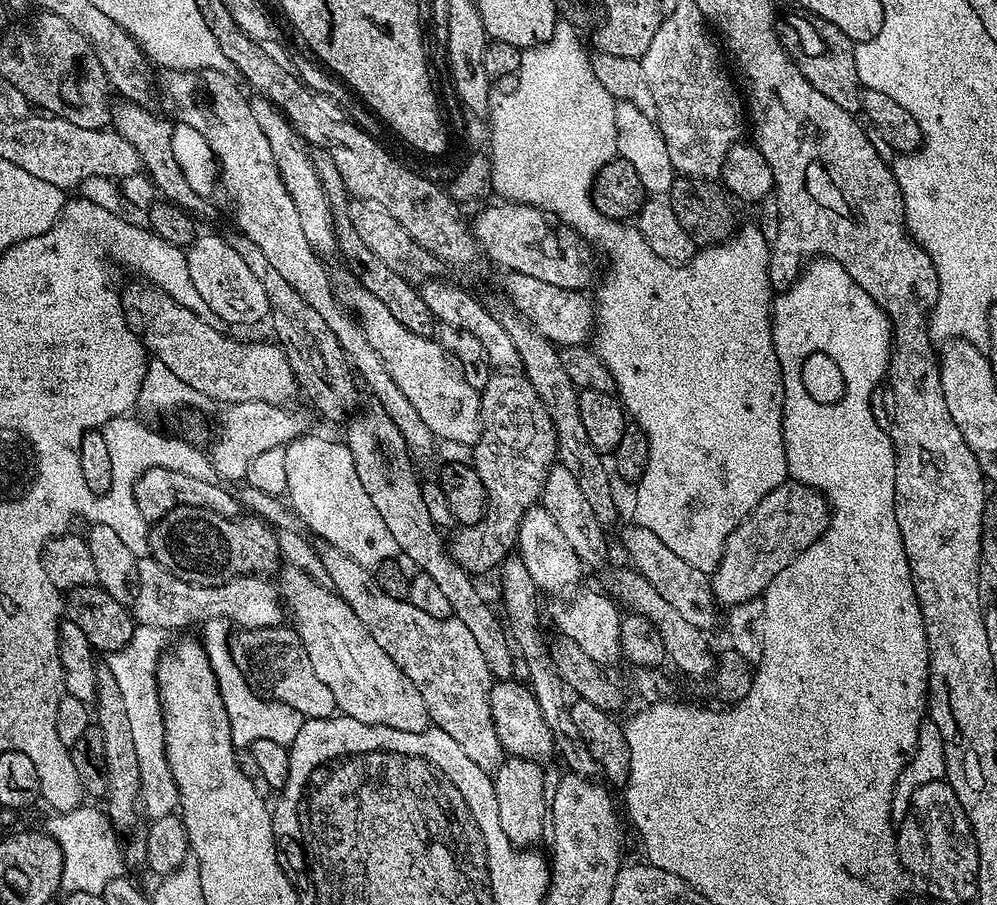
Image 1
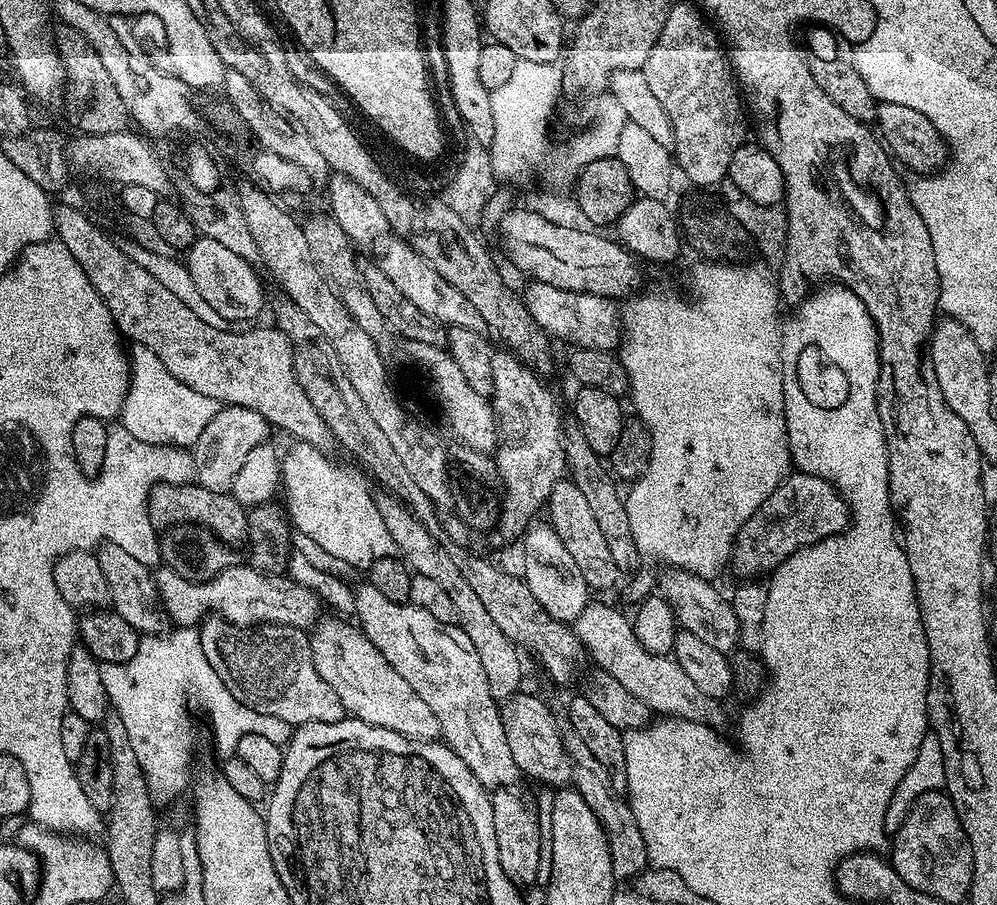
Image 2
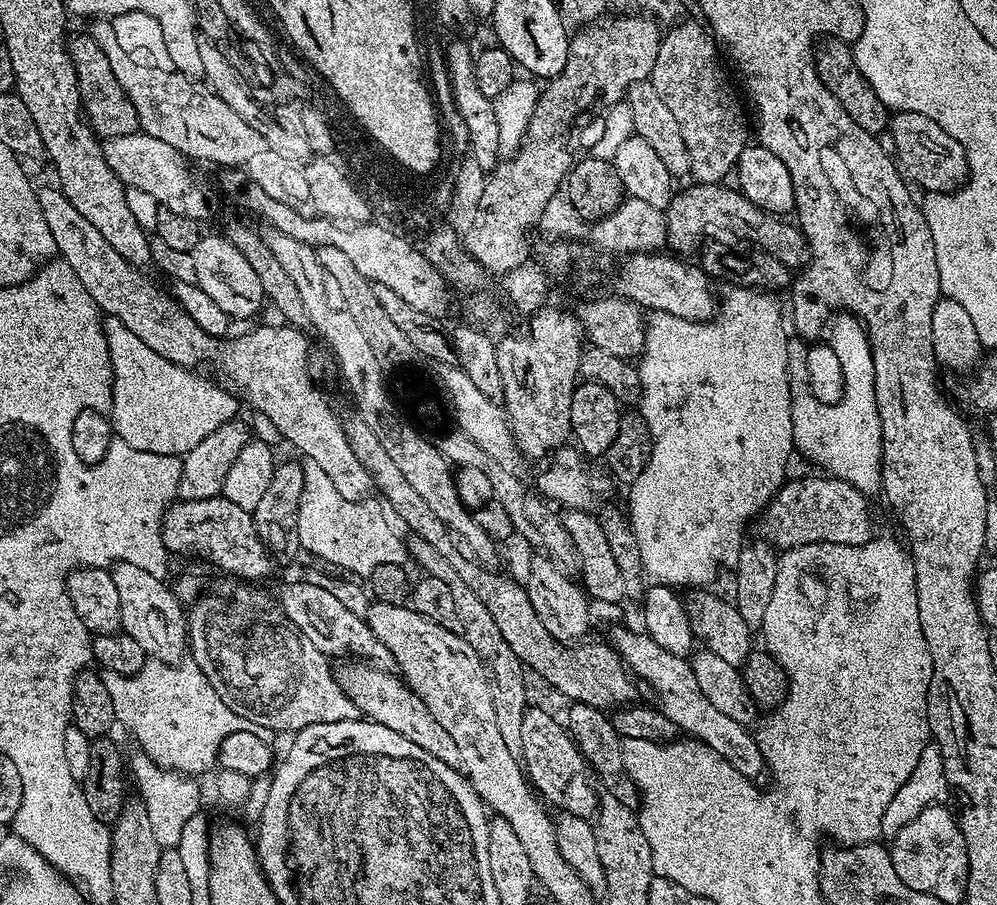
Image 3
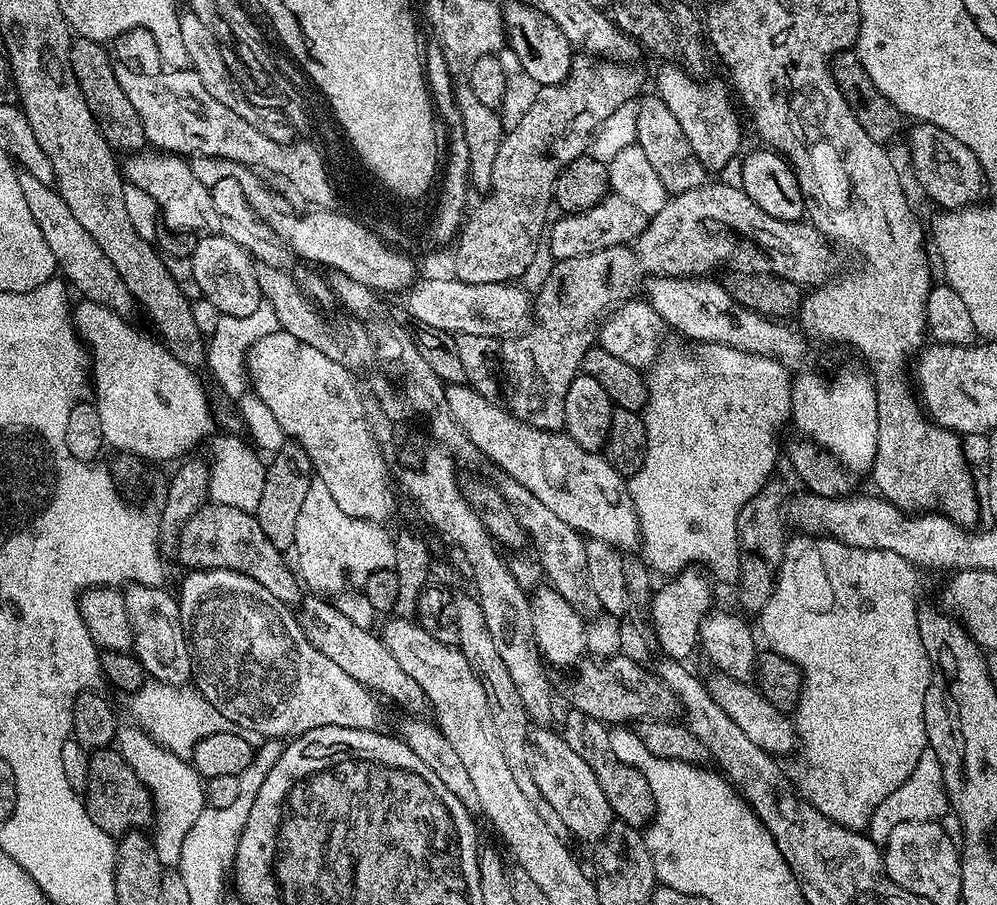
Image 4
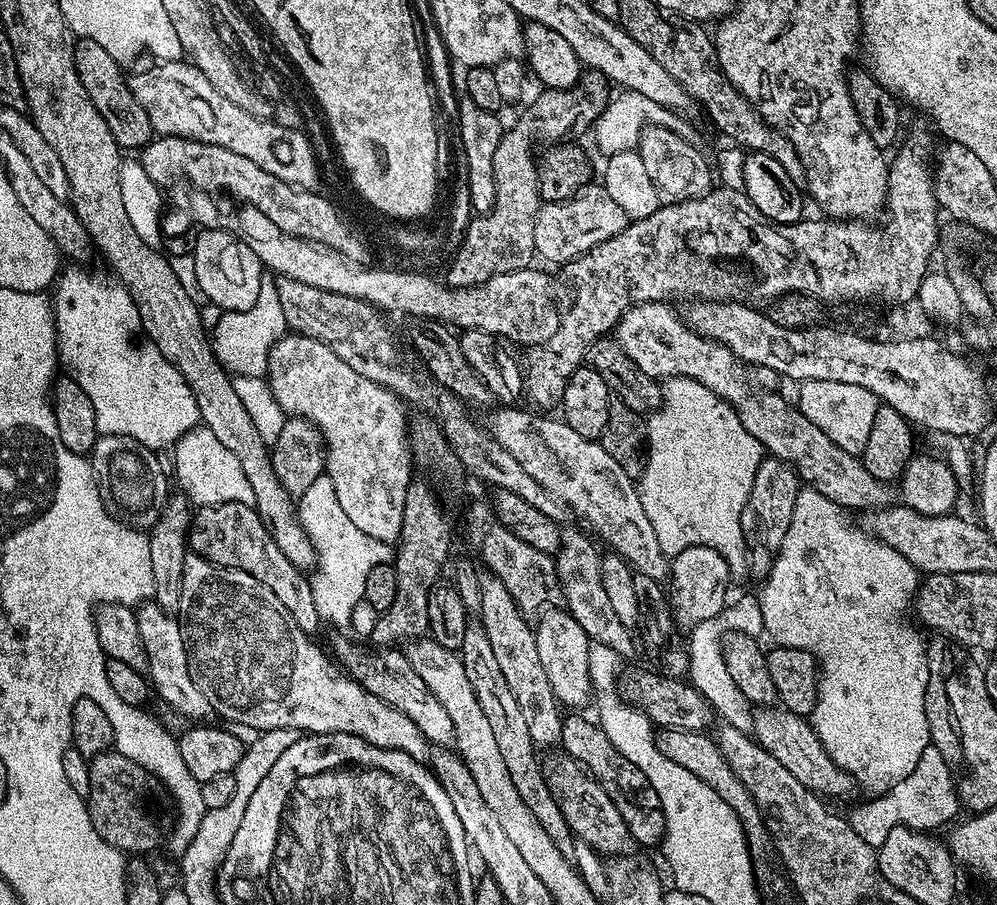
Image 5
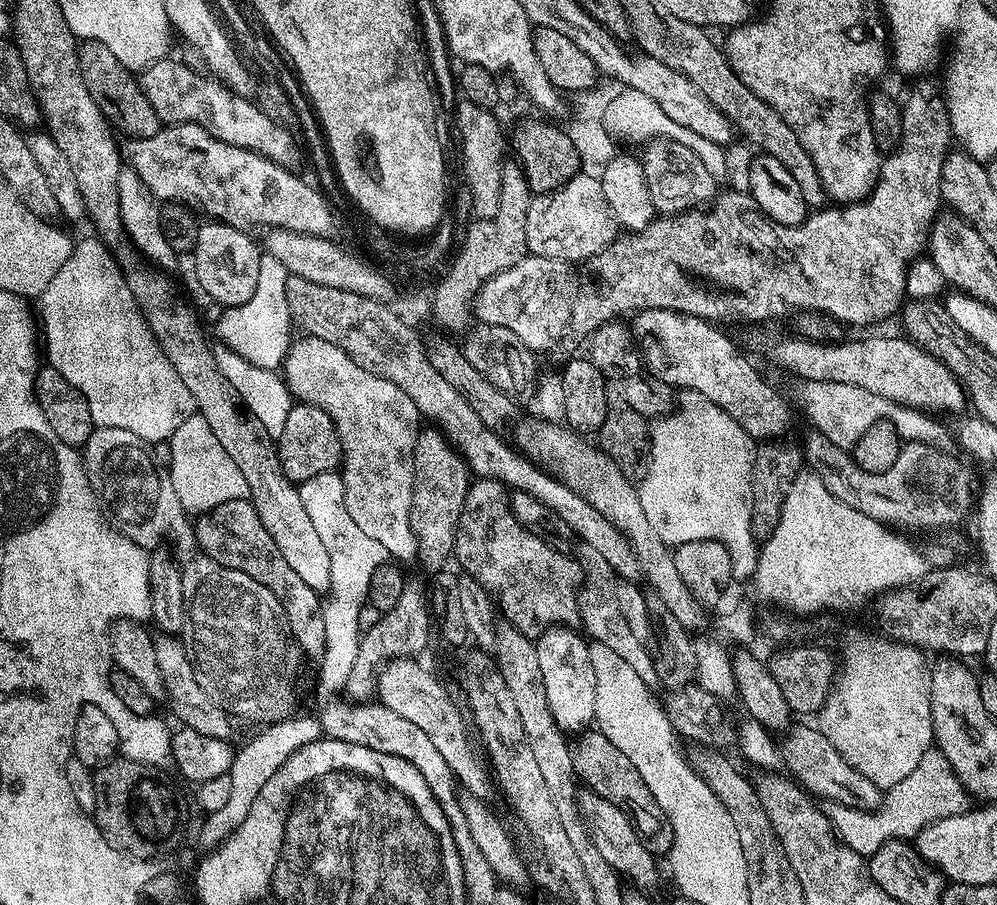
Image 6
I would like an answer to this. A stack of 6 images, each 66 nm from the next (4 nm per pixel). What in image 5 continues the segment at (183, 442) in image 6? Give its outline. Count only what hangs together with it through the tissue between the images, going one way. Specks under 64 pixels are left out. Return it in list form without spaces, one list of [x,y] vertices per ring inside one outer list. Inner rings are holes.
[[[197,426],[186,435],[177,440],[174,445],[176,452],[176,476],[189,501],[196,506],[211,506],[214,504],[254,505],[254,490],[250,488],[250,482],[246,480],[246,474],[242,472],[242,465],[234,454],[214,438],[209,428]]]

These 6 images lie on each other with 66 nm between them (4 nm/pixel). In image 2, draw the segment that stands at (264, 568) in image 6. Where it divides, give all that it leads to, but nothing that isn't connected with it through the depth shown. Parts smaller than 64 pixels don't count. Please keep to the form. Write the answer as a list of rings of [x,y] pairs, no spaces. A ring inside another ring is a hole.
[[[195,482],[183,484],[156,484],[148,493],[150,522],[158,530],[173,528],[176,524],[195,524],[224,541],[229,546],[243,541],[248,535],[248,512],[228,492],[206,490]]]

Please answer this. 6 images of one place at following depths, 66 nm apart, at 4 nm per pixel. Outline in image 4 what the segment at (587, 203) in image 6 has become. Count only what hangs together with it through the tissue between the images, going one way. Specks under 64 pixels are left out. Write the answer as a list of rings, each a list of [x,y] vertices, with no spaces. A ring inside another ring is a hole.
[[[615,194],[605,196],[593,208],[587,208],[584,212],[573,212],[561,217],[556,225],[551,225],[546,236],[548,248],[556,260],[578,258],[594,250],[602,250],[619,244],[631,244],[633,240],[639,240],[642,230],[650,221],[649,217],[644,215],[642,210],[638,210],[637,206]]]

